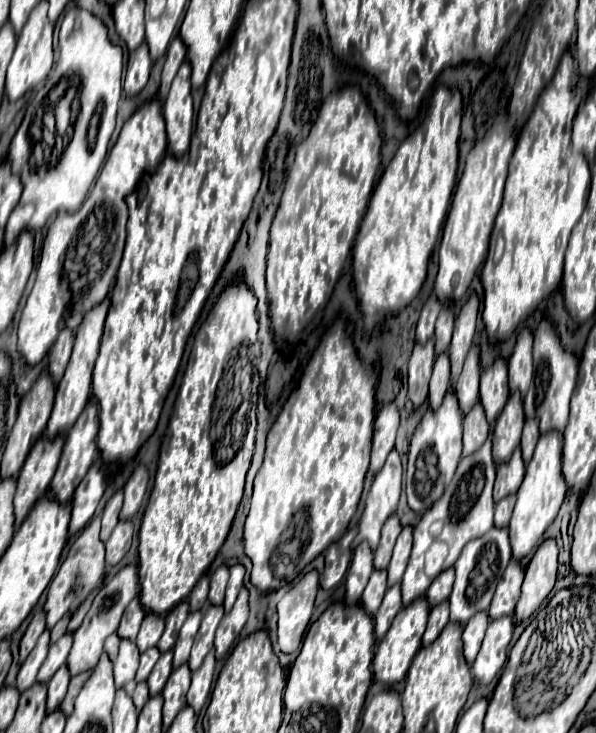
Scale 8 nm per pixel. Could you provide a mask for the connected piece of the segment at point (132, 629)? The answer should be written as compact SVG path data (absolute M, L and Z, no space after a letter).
M135 596L135 598L131 600L131 604L129 604L129 606L125 608L125 612L123 612L123 618L121 618L121 624L119 624L117 634L119 634L121 638L135 640L143 616L145 616L145 608L141 606L139 596Z

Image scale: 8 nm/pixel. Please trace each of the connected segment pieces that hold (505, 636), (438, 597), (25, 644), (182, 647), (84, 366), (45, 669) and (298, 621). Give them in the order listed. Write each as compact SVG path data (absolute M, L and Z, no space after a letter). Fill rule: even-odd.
M503 616L497 620L489 620L481 650L473 662L473 676L481 684L489 684L503 668L507 660L507 646L511 642L515 620L511 616Z
M447 568L447 570L443 570L443 572L433 580L433 584L431 584L429 590L427 590L427 600L429 600L431 606L435 606L437 602L443 602L443 600L449 598L451 586L453 586L453 578L455 578L453 568Z
M37 610L37 612L33 614L33 618L31 618L31 622L29 622L29 626L27 626L25 634L23 634L23 638L21 638L21 644L19 644L21 660L25 660L27 654L33 650L33 646L35 646L39 634L41 634L43 630L45 630L45 612L43 612L43 610Z
M189 612L185 624L181 626L179 630L179 636L177 636L177 642L173 646L173 666L181 666L183 662L189 660L189 650L191 650L191 644L193 644L193 638L197 634L197 628L201 624L201 618L203 614L201 612Z
M107 296L103 302L95 304L95 306L83 316L81 326L77 328L73 352L71 352L67 370L65 370L61 382L57 384L57 394L55 394L53 412L51 412L51 418L49 418L49 422L47 422L45 434L47 434L49 438L53 438L53 436L57 436L57 434L67 434L67 430L73 426L73 422L77 420L77 416L81 414L81 410L85 408L85 404L87 404L87 400L89 400L89 396L91 396L91 372L93 372L97 354L99 354L99 340L101 340L101 334L103 334L103 322L105 322L105 316L107 316L107 308L109 308L109 296Z
M65 632L55 644L51 644L49 654L47 654L47 658L39 670L39 676L37 676L39 682L49 682L49 678L67 662L67 656L71 650L71 640L73 640L73 634Z
M311 570L277 604L281 652L287 654L299 648L303 632L313 614L313 602L315 602L317 588L319 588L319 574L317 570Z

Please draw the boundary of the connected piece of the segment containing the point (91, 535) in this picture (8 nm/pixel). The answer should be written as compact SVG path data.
M95 516L79 534L79 538L73 542L73 546L67 552L67 558L63 560L63 564L59 566L57 574L53 576L51 584L49 584L49 592L47 592L47 602L45 602L45 612L47 612L47 628L51 630L55 626L55 622L67 612L67 610L75 610L85 596L97 586L97 582L103 580L105 576L105 546L99 538L99 518Z

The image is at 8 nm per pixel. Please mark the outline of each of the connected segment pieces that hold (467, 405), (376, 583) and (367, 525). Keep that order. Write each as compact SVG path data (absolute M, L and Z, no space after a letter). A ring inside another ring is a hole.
M473 344L467 358L465 358L461 376L455 384L455 394L457 394L463 414L465 414L465 410L471 410L471 406L479 400L479 372L481 372L479 346Z
M373 570L369 584L363 592L363 608L367 614L377 612L377 606L381 604L385 590L387 590L387 572L385 570Z
M391 450L385 466L377 472L369 496L365 500L365 510L359 520L359 534L355 538L353 548L367 540L375 550L379 542L379 532L389 514L395 512L401 494L401 460L397 450Z

